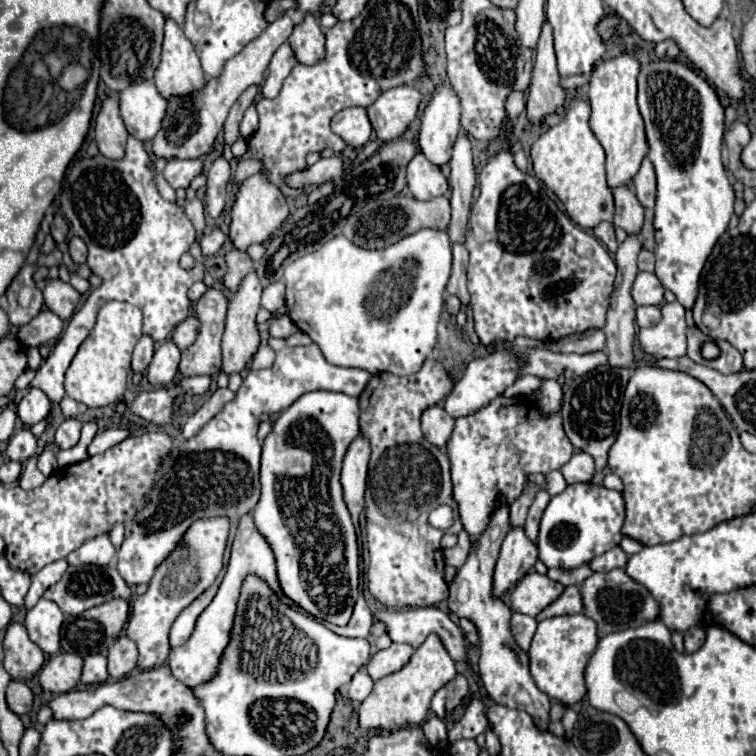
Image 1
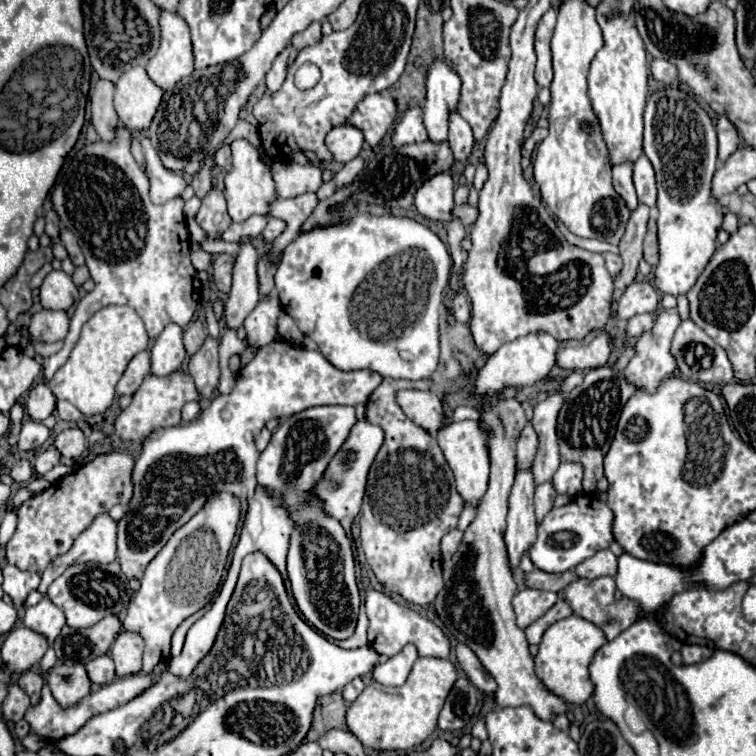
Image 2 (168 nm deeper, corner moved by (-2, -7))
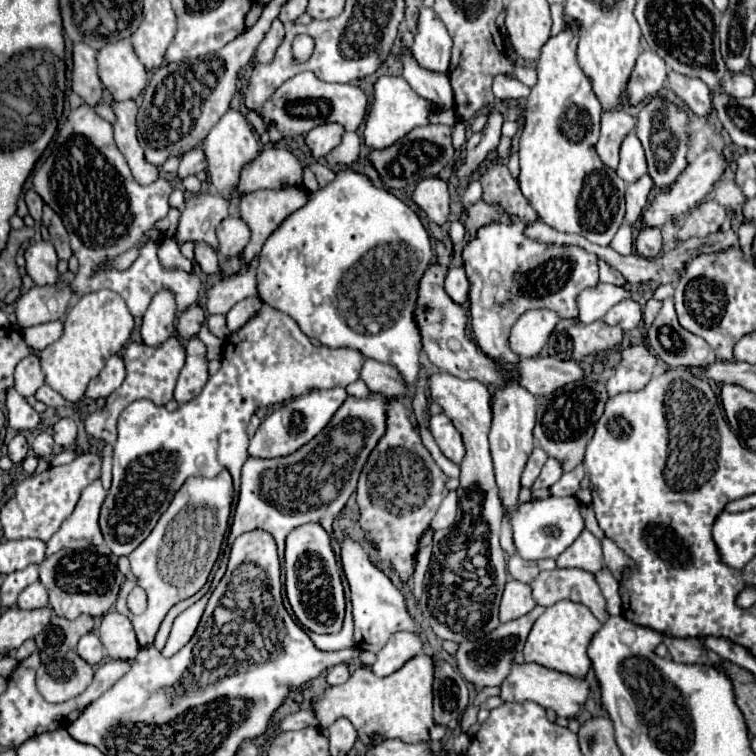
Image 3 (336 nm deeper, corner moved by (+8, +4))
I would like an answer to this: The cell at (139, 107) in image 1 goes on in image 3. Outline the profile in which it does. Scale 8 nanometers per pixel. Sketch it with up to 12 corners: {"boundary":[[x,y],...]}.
{"boundary":[[128,40],[96,58],[114,100],[136,100],[148,72]]}

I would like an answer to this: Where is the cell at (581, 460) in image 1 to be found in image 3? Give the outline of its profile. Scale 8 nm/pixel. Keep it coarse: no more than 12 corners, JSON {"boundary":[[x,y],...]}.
{"boundary":[[548,458],[534,488],[550,488],[564,474],[558,460]]}

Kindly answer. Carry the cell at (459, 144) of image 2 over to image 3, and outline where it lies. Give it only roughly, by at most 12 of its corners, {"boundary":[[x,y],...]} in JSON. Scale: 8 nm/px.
{"boundary":[[404,54],[404,80],[438,112],[454,106],[448,74]]}

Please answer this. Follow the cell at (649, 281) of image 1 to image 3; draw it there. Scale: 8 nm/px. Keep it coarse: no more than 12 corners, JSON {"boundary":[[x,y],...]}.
{"boundary":[[598,284],[578,296],[578,320],[600,320],[618,300],[632,298],[628,286]]}

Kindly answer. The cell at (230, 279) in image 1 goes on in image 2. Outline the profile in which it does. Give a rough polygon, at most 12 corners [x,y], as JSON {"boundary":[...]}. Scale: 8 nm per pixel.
{"boundary":[[220,253],[212,259],[214,285],[228,293],[234,257]]}

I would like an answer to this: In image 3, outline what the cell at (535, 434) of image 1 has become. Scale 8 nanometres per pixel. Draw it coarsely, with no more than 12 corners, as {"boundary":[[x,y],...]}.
{"boundary":[[446,414],[430,416],[444,456],[460,466],[466,456],[460,432]]}

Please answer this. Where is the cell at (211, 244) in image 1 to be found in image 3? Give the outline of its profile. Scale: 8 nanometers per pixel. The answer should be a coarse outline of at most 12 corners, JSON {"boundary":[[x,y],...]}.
{"boundary":[[174,238],[162,240],[158,258],[166,268],[192,270]]}

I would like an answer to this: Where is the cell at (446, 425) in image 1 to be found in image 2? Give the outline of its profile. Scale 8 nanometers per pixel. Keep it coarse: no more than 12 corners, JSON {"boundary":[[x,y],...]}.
{"boundary":[[402,389],[396,403],[410,421],[434,435],[444,407],[432,391]]}

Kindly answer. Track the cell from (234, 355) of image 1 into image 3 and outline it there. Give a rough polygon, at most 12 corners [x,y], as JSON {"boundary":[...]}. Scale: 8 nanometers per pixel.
{"boundary":[[228,216],[220,222],[218,252],[240,256],[250,240],[244,220]]}

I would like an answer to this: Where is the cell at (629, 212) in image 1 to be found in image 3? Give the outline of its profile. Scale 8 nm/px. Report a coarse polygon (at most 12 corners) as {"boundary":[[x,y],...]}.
{"boundary":[[624,110],[602,112],[596,152],[618,168],[622,140],[634,130]]}

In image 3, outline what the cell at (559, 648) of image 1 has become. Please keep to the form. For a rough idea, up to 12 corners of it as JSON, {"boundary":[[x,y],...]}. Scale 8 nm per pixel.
{"boundary":[[556,602],[534,622],[524,660],[574,678],[602,624],[584,604]]}

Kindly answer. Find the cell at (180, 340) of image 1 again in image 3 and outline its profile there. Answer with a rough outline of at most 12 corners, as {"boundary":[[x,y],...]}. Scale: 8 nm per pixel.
{"boundary":[[192,304],[180,314],[176,332],[190,340],[200,332],[204,310]]}

